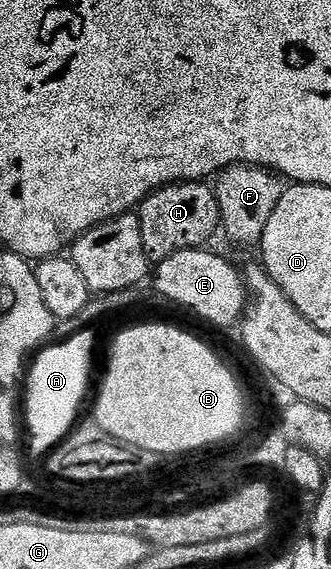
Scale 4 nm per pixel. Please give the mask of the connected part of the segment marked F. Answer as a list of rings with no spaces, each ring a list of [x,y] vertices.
[[[228,166],[215,178],[215,193],[219,212],[221,213],[220,229],[233,242],[241,246],[256,247],[261,241],[263,232],[267,232],[267,220],[275,212],[275,204],[287,188],[276,173],[267,171],[262,166]]]

